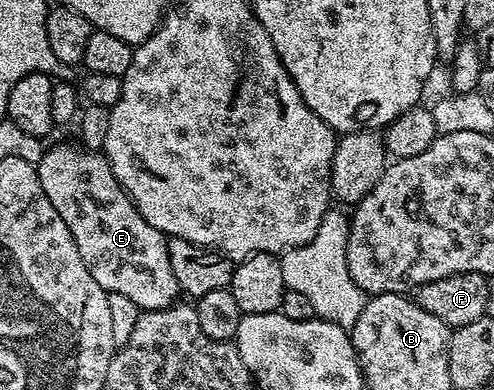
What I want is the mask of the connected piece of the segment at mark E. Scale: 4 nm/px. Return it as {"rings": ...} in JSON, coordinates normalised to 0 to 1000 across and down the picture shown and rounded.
{"rings":[[[152,372],[95,379],[73,431],[89,500],[97,500],[105,531],[113,531],[121,562],[138,572],[138,592],[146,592],[146,613],[154,623],[154,644],[162,644],[162,664],[170,664],[170,685],[186,695],[186,715],[194,715],[194,726],[202,726],[215,751],[253,756],[267,767],[267,777],[275,777],[283,797],[336,792],[354,779],[362,769],[364,744],[356,705],[348,705],[348,674],[340,674],[336,600],[302,577],[291,551],[283,551],[269,510],[247,487],[247,472],[227,449],[227,428],[204,390]]]}

